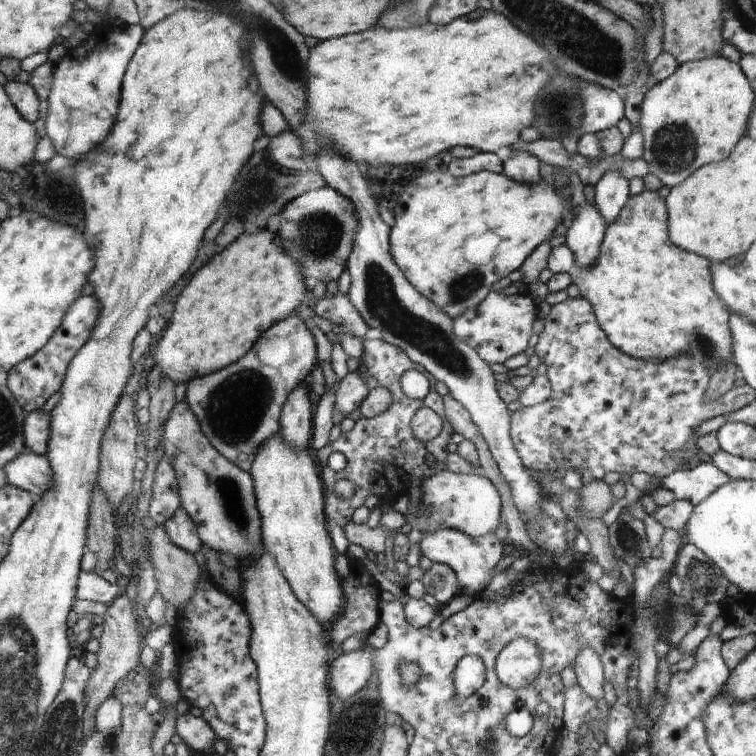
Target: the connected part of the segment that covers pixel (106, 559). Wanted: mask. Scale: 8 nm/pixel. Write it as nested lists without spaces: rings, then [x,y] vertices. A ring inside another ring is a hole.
[[[94,488],[88,512],[88,547],[97,558],[94,573],[100,574],[113,566],[113,538],[117,534],[114,522],[114,506],[100,488]]]

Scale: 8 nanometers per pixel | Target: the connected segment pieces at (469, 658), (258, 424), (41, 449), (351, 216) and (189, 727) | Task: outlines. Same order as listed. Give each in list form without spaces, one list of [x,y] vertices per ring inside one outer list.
[[[476,654],[464,655],[453,672],[453,685],[457,698],[464,700],[483,685],[485,666]]]
[[[298,317],[287,318],[272,325],[262,332],[256,344],[240,361],[225,366],[224,369],[210,373],[206,377],[196,377],[187,382],[185,401],[198,419],[202,432],[214,445],[214,448],[225,455],[230,462],[237,463],[245,471],[252,468],[251,459],[260,452],[260,448],[273,440],[281,432],[281,410],[289,394],[304,384],[304,378],[312,372],[316,364],[316,344],[310,330]]]
[[[37,410],[25,418],[26,446],[37,455],[46,455],[48,441],[52,432],[52,414],[48,411]]]
[[[326,185],[290,201],[281,212],[277,231],[285,238],[289,253],[301,263],[306,286],[313,289],[319,282],[327,284],[330,280],[338,280],[338,276],[346,270],[346,260],[353,252],[360,228],[354,203],[346,195]]]
[[[189,712],[180,715],[175,724],[176,733],[194,753],[214,751],[217,733],[202,717],[195,717]]]

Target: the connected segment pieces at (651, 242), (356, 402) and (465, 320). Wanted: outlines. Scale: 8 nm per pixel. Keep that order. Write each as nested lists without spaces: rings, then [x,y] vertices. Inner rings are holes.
[[[644,189],[635,197],[628,197],[618,218],[608,226],[598,260],[588,271],[573,272],[572,279],[579,288],[580,296],[592,303],[597,321],[609,341],[632,358],[667,361],[689,357],[695,365],[705,367],[710,376],[715,370],[730,365],[735,357],[733,333],[729,326],[732,314],[714,290],[710,262],[702,255],[684,251],[668,240],[664,200],[656,191]]]
[[[362,369],[350,372],[339,382],[340,386],[335,394],[335,408],[343,416],[359,408],[368,396],[367,382],[361,373]]]
[[[490,292],[476,309],[470,309],[460,317],[453,318],[454,332],[462,341],[470,345],[489,364],[503,364],[515,354],[526,350],[528,340],[532,336],[532,324],[536,320],[536,306],[534,300],[526,295],[509,295]]]

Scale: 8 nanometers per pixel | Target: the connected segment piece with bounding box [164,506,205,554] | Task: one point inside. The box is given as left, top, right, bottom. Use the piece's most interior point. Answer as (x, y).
(181, 529)

